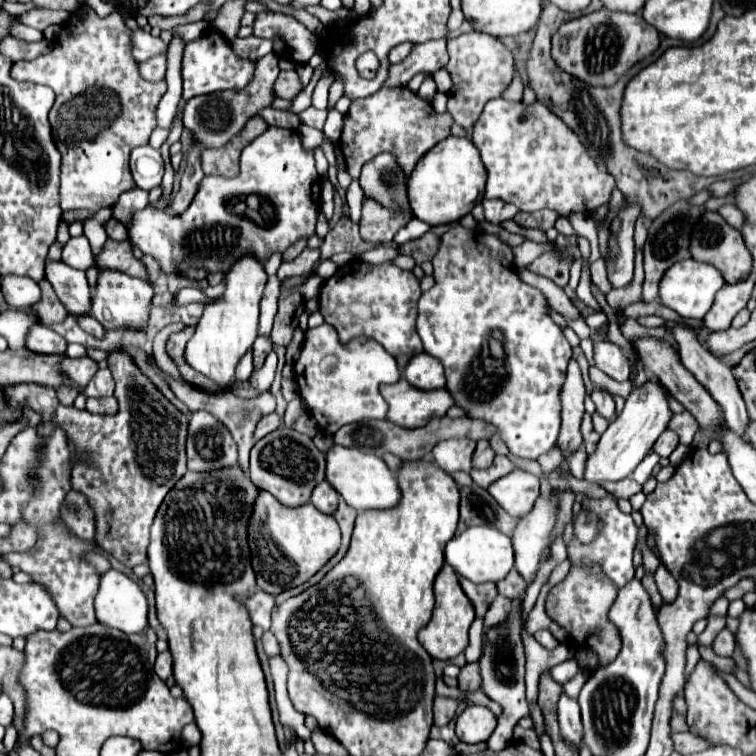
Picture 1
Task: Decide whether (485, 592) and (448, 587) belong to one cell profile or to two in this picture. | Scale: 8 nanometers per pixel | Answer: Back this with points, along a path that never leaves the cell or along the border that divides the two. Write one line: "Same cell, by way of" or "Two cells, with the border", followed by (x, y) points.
Two cells, with the border (459, 576), (460, 585), (462, 586), (464, 593), (467, 595), (467, 598), (471, 601), (471, 606), (474, 606), (475, 618)

